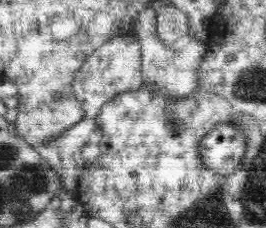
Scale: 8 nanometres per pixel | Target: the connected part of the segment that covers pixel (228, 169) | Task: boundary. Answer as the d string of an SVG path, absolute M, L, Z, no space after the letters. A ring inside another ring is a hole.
M232 123L215 125L198 145L202 164L218 175L232 175L240 169L247 151L246 134Z

